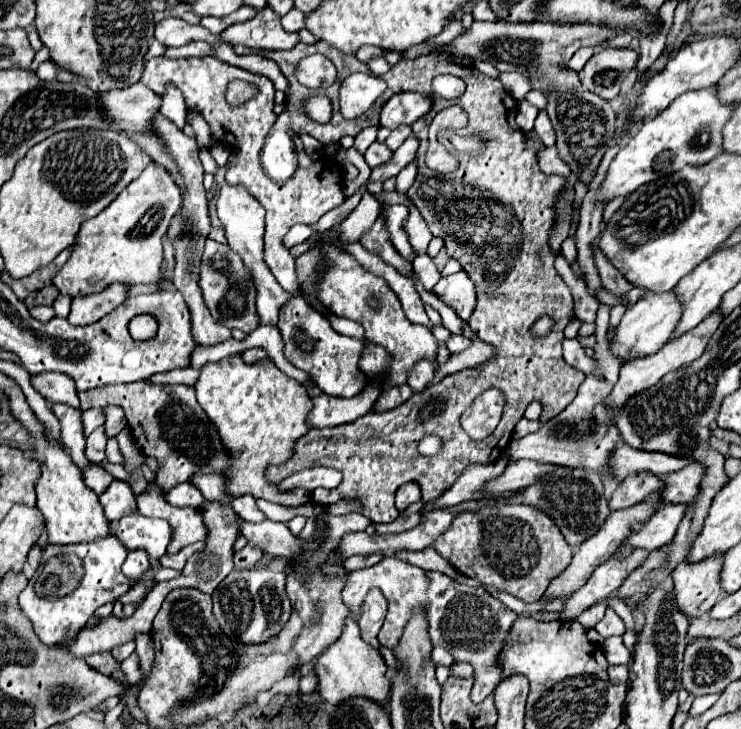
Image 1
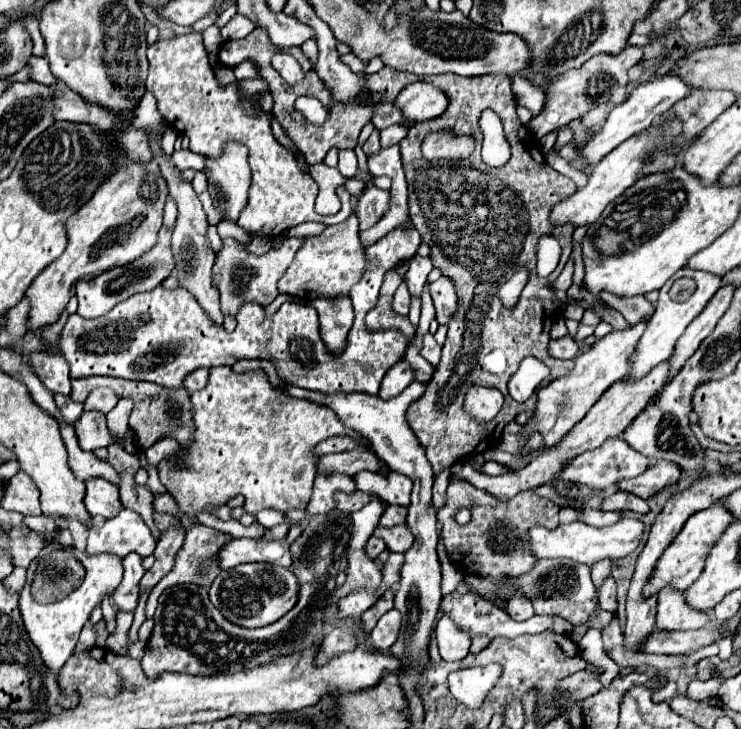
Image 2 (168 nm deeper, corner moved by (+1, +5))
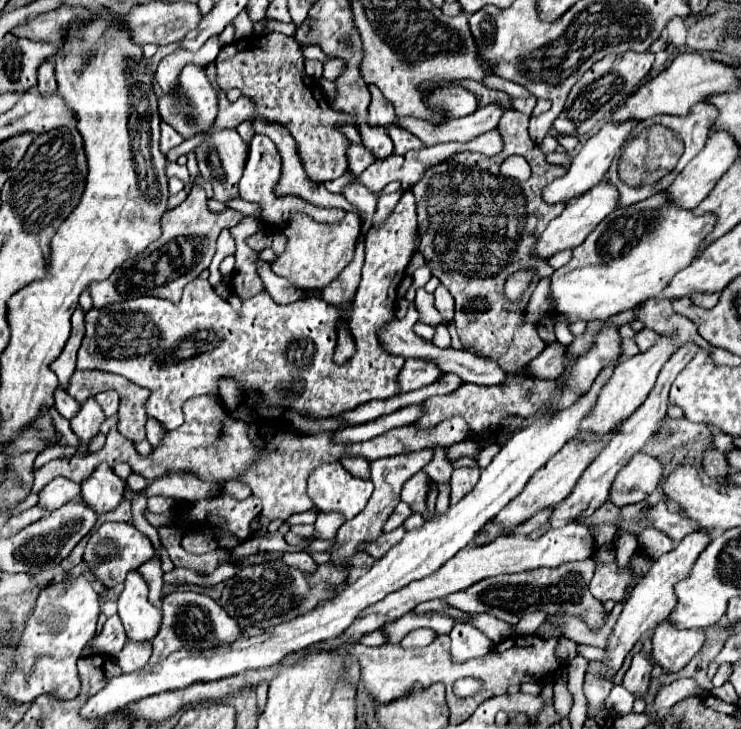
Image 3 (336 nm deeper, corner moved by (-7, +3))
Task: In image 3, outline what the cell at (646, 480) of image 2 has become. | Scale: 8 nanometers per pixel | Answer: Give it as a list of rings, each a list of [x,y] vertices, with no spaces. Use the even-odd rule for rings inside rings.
[[[636,453],[622,471],[618,471],[608,501],[616,507],[644,501],[662,479],[662,465],[656,457],[646,453]]]

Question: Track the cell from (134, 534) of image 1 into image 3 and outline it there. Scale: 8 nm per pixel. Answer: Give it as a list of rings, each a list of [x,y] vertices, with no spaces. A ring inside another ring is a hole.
[[[104,523],[100,529],[96,529],[84,549],[82,561],[86,563],[86,573],[92,573],[96,581],[100,581],[104,587],[112,589],[114,585],[124,583],[126,575],[134,569],[138,569],[142,563],[146,563],[154,555],[154,547],[146,535],[142,535],[136,527],[128,523]]]

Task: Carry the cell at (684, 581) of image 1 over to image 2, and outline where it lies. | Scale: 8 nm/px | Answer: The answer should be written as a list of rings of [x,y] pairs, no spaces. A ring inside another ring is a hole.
[[[662,589],[658,593],[658,615],[656,615],[656,627],[678,631],[678,629],[702,629],[708,623],[708,613],[698,613],[696,609],[690,609],[686,605],[684,591],[678,593],[678,589]]]

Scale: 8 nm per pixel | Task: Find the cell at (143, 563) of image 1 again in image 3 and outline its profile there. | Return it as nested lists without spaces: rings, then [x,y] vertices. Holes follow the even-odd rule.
[[[130,571],[124,581],[124,591],[118,599],[118,615],[126,629],[128,641],[148,643],[160,631],[162,613],[150,605],[148,585],[138,571]]]

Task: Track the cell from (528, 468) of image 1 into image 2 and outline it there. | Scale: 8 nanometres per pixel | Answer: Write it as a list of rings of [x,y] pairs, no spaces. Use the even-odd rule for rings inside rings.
[[[612,437],[610,441],[604,441],[602,447],[574,457],[574,461],[570,461],[570,465],[566,465],[566,469],[562,469],[558,479],[574,481],[580,485],[588,485],[596,491],[604,491],[604,489],[614,487],[622,479],[638,477],[638,473],[642,473],[642,469],[646,469],[646,465],[648,465],[648,457],[642,457],[638,451],[630,449],[630,445],[626,445],[626,441],[622,437]]]

